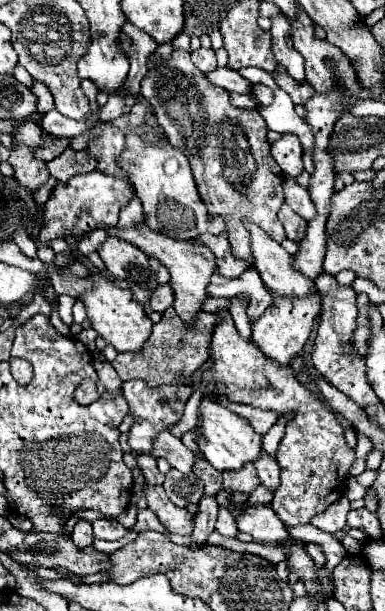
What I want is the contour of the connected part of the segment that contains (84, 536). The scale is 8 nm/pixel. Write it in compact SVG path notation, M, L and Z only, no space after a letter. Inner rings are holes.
M78 521L78 525L74 527L74 531L72 531L72 541L74 541L74 545L78 547L78 549L86 549L86 547L90 547L92 545L92 541L94 541L94 535L92 535L92 525L88 523L88 521Z

